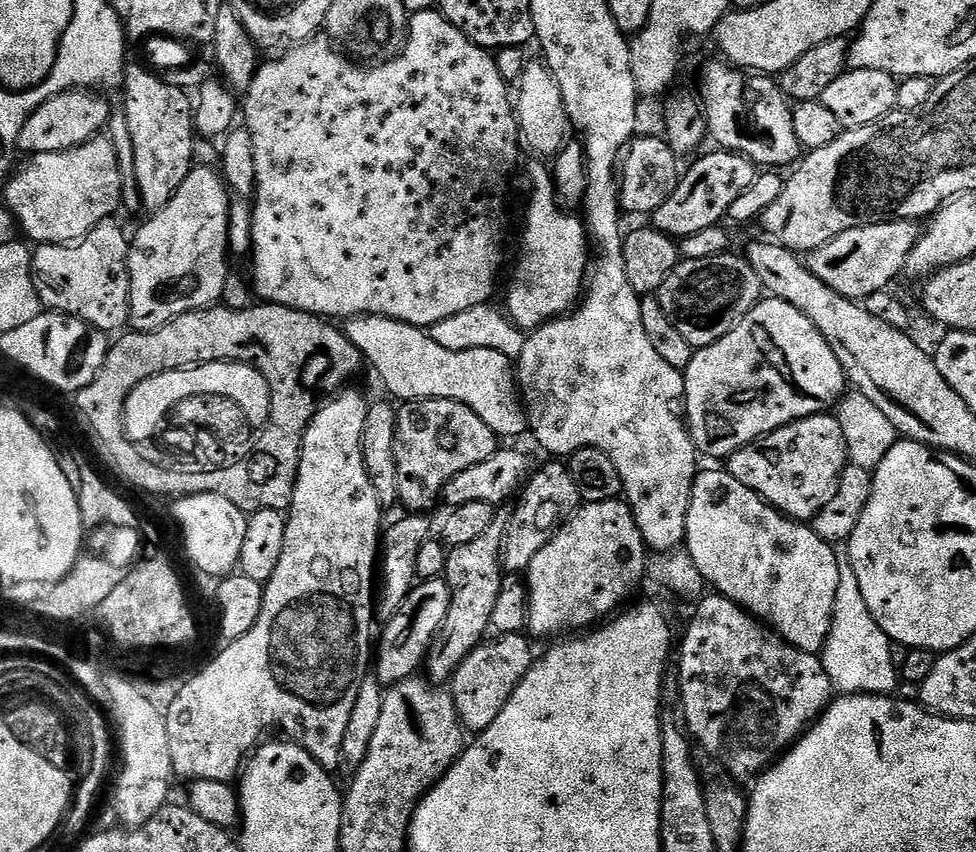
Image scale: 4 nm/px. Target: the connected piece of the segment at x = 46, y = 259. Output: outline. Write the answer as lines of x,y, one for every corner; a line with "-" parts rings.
115,219
103,220
98,226
94,226
94,230
90,230
81,240
77,240
74,244
41,244
32,252
32,281
36,287
36,293
40,299
41,305
45,309
61,312
64,316
77,316
79,320
84,320
92,328
105,334
119,333
120,327
128,324
128,250
130,247
129,237
124,237
122,229
116,225

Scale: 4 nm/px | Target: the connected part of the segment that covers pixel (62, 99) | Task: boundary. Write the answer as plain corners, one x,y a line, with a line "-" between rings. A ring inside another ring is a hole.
73,90
50,98
38,106
38,110
30,114
26,126
22,126
22,134
18,134
16,143
19,151
24,151
24,154
61,152
82,146
93,136
103,133
104,123
108,120
108,104
100,96
103,95
92,90

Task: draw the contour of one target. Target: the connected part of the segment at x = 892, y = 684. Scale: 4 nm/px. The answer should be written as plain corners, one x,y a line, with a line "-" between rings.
851,570
840,573
838,590
832,607
832,625
824,639
822,665
833,689
840,694
887,696
895,693
898,676
890,660
888,635
874,622
858,590
858,582

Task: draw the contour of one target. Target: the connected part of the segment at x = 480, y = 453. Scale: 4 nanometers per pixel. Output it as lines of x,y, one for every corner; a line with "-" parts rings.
414,400
405,403
396,413
396,433
394,434
393,448
394,466
396,467
398,478
396,494
399,503
401,505
404,503
405,506
408,507
407,511
409,513
424,514
429,511
427,508
430,507
435,500
439,501
441,499
444,487
448,485
448,480
451,476
462,474
462,470
470,470
470,466
474,466
478,462
486,462
486,458
490,458
495,454
495,452
497,452
498,437
496,436
494,430
490,429
488,425
483,424
482,418
480,418
478,414
470,408
470,406
459,404
457,401
452,400

